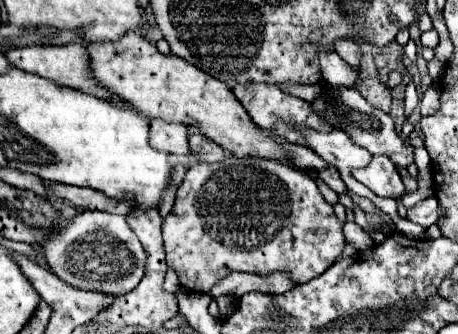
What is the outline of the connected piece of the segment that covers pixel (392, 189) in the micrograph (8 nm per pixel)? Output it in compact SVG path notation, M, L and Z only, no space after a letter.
M373 156L365 168L355 168L353 178L365 184L373 194L385 198L401 198L403 196L403 182L395 164L387 156Z

